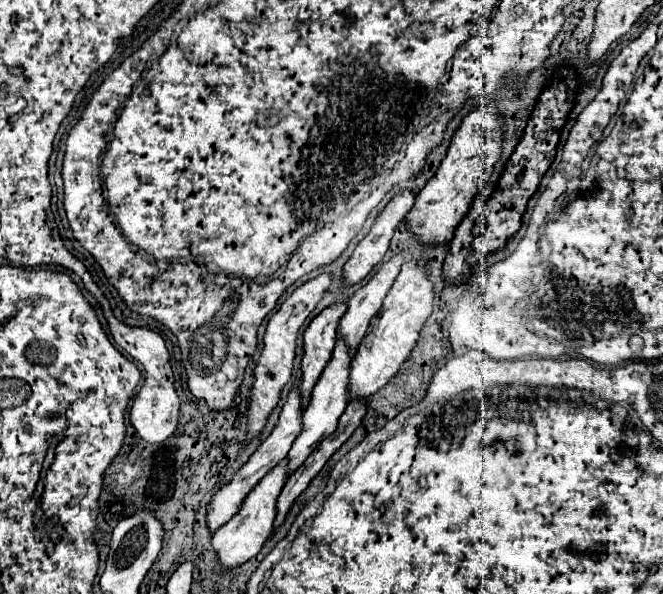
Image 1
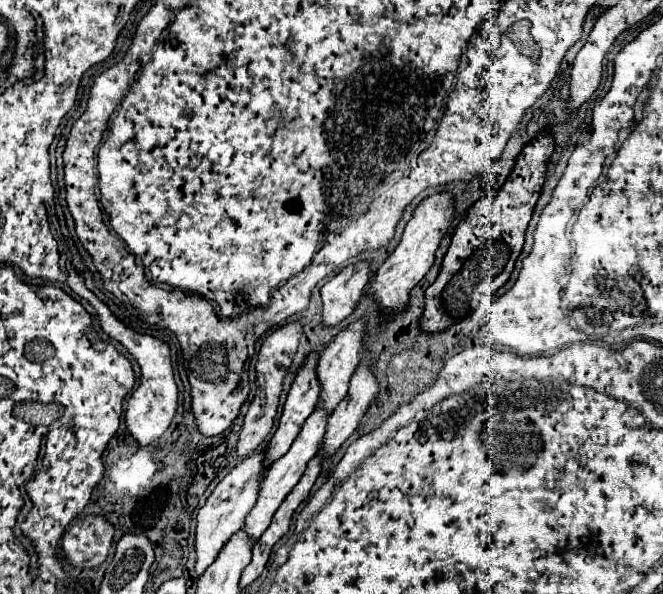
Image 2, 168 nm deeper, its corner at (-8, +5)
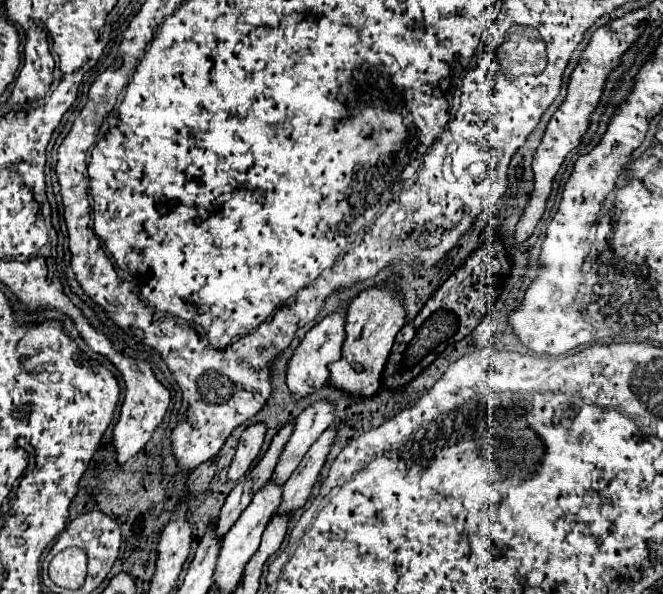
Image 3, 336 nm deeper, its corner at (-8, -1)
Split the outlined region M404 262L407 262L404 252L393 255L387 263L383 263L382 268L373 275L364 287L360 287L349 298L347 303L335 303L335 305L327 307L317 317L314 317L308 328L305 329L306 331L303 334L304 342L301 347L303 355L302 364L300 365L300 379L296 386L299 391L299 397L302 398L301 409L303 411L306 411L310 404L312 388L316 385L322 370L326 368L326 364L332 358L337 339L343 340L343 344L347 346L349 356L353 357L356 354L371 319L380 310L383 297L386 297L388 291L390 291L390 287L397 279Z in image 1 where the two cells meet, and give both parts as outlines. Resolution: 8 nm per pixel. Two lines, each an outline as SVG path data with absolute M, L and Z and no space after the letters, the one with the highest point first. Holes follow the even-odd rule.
M404 252L393 255L364 287L349 298L337 327L337 338L343 340L349 356L353 357L358 351L371 319L380 310L383 297L390 291L404 262L407 262Z
M335 303L324 309L305 329L303 345L301 347L302 364L300 365L300 379L296 388L302 398L301 409L306 411L310 404L311 392L322 370L332 358L337 341L337 327L339 317L347 308L347 303Z

